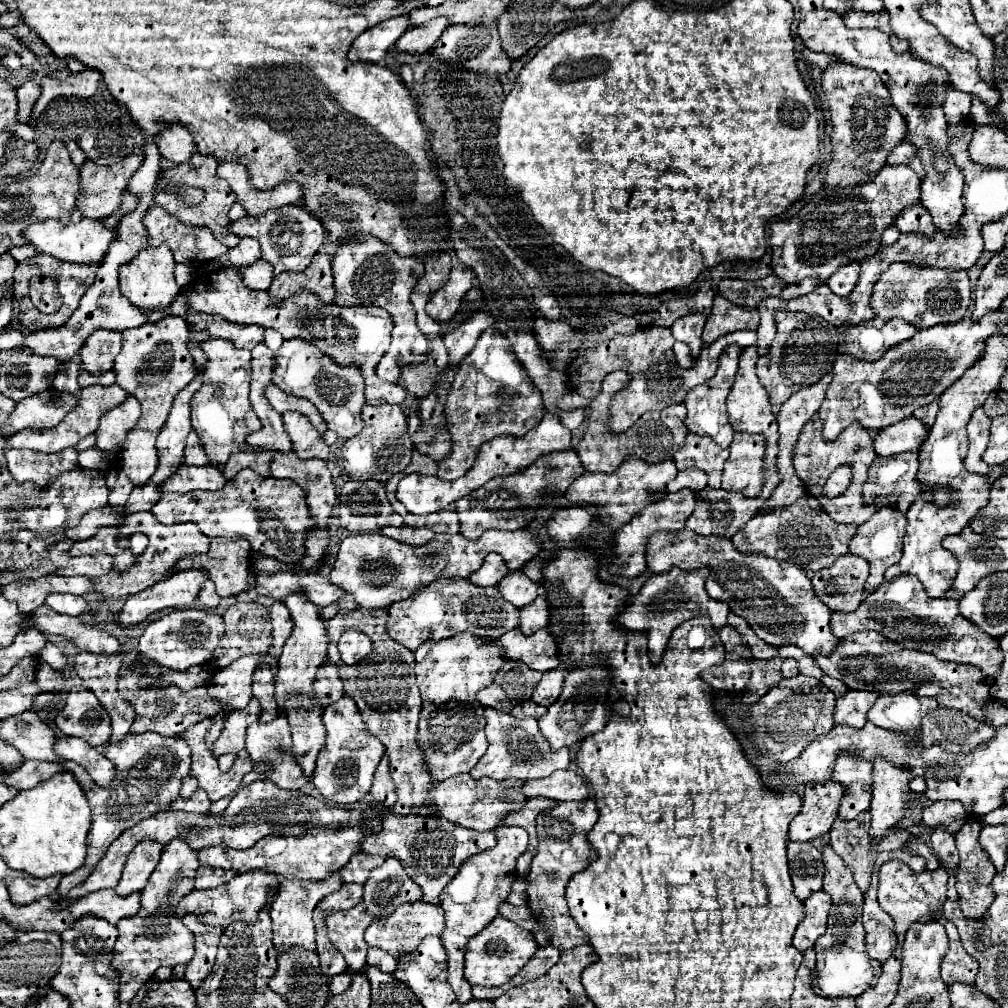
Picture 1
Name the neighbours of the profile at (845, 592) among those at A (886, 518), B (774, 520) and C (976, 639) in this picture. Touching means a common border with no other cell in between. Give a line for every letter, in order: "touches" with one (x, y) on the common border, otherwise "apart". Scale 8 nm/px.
A: touches (868, 567)
B: touches (832, 564)
C: touches (852, 610)

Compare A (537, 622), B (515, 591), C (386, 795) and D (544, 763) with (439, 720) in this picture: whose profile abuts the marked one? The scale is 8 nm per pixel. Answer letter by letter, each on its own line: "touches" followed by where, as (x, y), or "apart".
A: apart
B: apart
C: apart
D: touches (486, 739)

